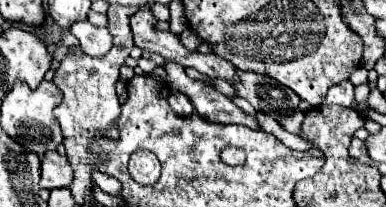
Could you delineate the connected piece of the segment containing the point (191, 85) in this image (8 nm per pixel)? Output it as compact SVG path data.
M165 63L165 71L169 87L187 95L201 119L209 123L239 123L251 129L261 129L257 119L245 115L229 97L219 93L213 83L189 79L179 63Z

